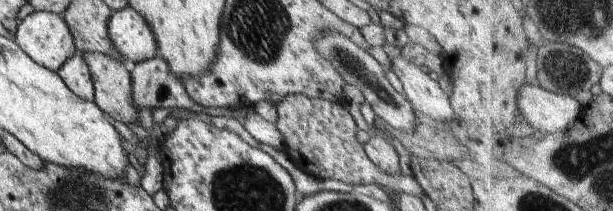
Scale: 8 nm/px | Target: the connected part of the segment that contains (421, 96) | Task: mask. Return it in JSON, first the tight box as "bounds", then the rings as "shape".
{"bounds":[390,54,456,124],"shape":[[[400,54],[390,57],[390,67],[402,82],[405,97],[416,111],[422,111],[430,119],[445,124],[454,121],[456,113],[452,109],[448,95],[438,86],[438,82],[425,73],[422,67]]]}

